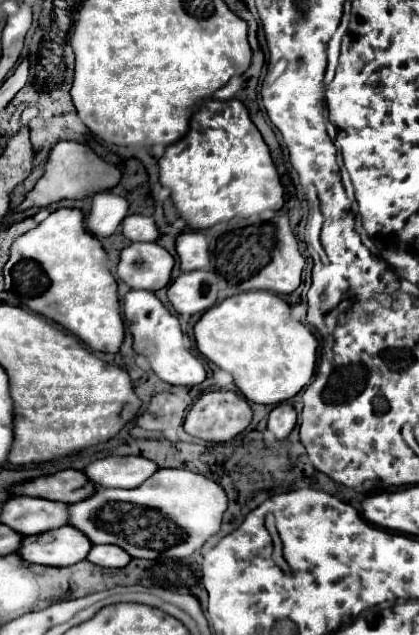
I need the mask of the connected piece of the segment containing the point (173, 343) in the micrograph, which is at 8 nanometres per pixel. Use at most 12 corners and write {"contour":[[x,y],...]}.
{"contour":[[130,290],[124,318],[134,352],[160,380],[196,386],[204,366],[154,292]]}

